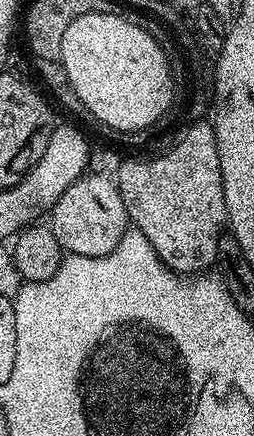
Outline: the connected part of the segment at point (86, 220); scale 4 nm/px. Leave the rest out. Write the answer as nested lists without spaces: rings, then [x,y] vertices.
[[[93,174],[82,175],[48,212],[47,226],[55,241],[59,241],[62,252],[83,257],[103,257],[117,248],[130,226],[129,214],[116,182],[110,176],[108,179],[105,175]]]

